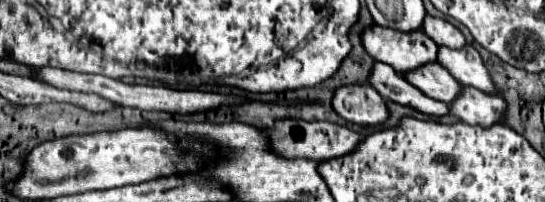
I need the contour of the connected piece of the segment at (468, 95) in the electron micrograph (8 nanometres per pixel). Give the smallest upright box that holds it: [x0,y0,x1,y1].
[450,86,506,126]

